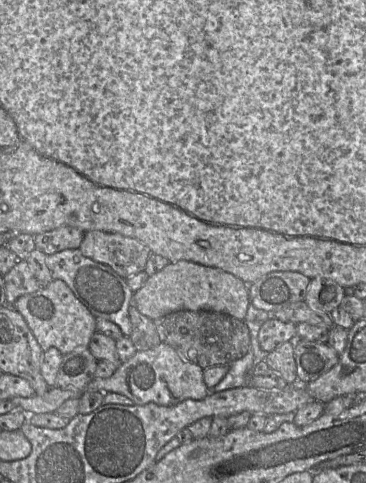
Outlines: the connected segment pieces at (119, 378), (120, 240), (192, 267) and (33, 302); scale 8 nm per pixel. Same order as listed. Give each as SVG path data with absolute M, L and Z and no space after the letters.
M164 342L149 350L137 351L129 360L120 362L111 377L95 377L84 391L115 392L130 398L134 404L155 403L160 406L173 406L187 399L202 400L211 392L203 381L203 368L183 358Z
M99 230L85 232L79 250L85 257L108 265L124 279L144 271L152 253L135 238Z
M180 260L169 263L149 276L145 284L133 294L133 304L139 312L157 320L176 311L213 311L244 320L250 305L249 285L224 270Z
M53 279L34 293L19 297L13 308L23 316L43 352L55 347L64 355L77 347L88 348L96 332L96 318L76 298L68 285L59 279Z

